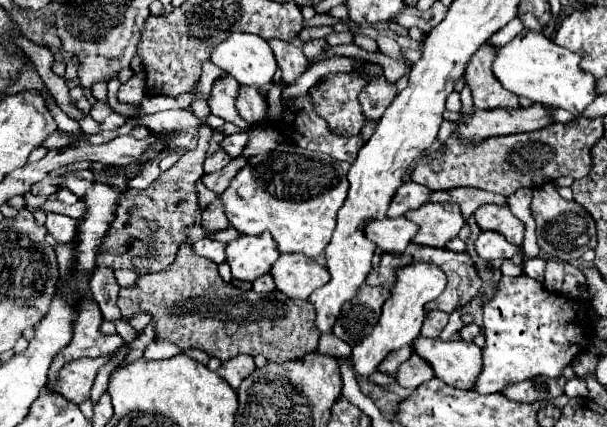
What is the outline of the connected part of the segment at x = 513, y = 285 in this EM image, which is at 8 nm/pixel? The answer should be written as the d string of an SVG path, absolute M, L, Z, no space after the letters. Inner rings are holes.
M502 276L498 284L498 294L484 304L484 336L486 344L482 348L482 370L472 386L478 394L496 394L506 388L506 384L516 384L520 380L528 380L534 376L550 376L558 378L562 368L568 366L582 348L588 346L588 336L582 332L584 314L582 304L574 300L566 300L562 294L546 290L542 284L528 276Z

